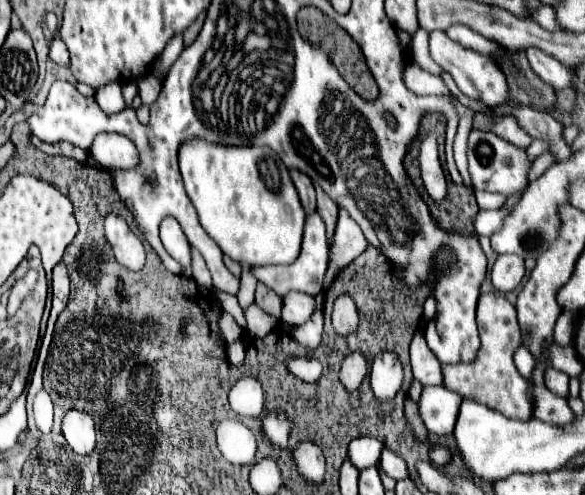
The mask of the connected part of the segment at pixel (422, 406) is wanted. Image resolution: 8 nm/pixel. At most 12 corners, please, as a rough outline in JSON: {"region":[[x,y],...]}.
{"region":[[423,387],[417,407],[427,431],[449,435],[463,399]]}

